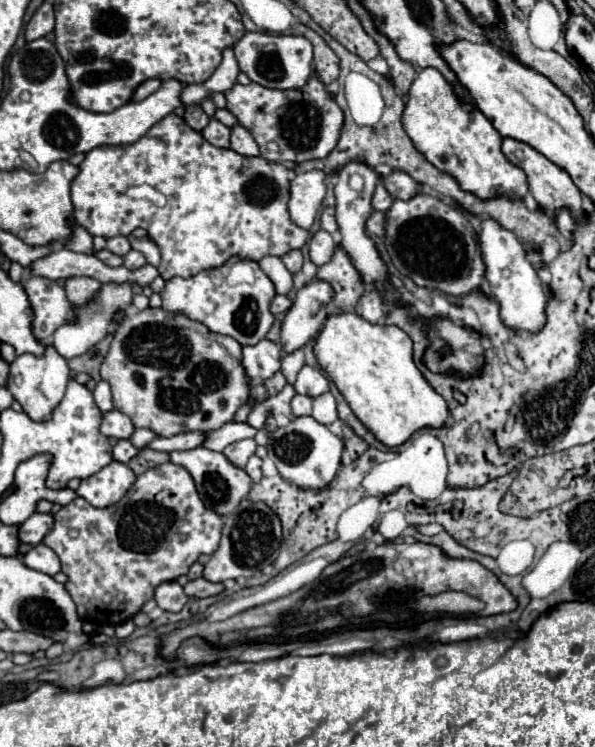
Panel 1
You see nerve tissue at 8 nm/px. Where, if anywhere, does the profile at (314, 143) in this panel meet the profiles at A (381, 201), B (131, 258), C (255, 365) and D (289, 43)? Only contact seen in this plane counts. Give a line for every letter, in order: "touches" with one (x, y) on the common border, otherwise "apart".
A: apart
B: apart
C: apart
D: touches (282, 90)

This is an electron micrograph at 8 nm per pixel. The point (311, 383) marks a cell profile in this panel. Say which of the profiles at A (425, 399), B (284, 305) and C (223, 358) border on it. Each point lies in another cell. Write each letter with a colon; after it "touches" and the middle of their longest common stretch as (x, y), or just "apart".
A: touches (325, 374)
B: apart
C: apart

